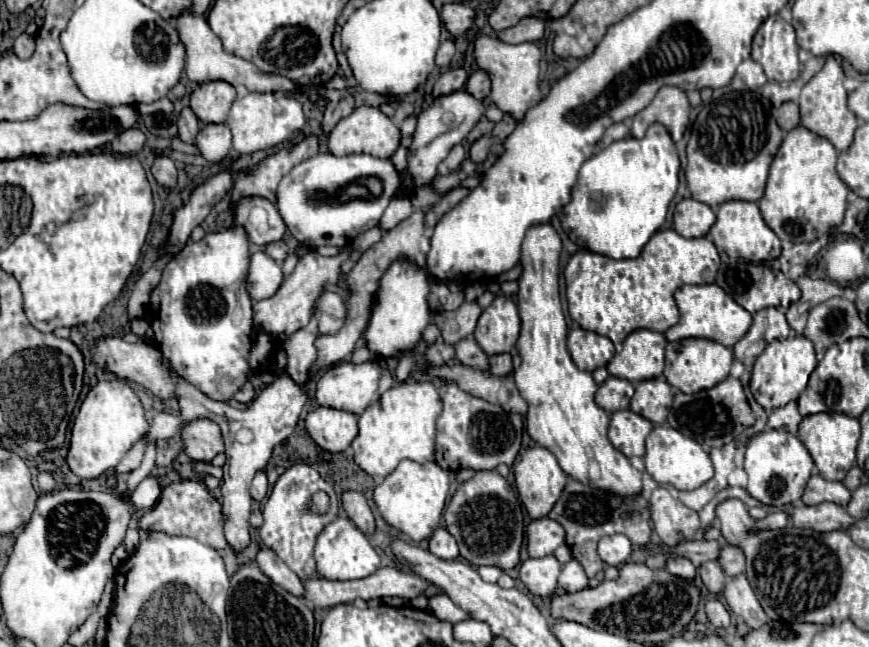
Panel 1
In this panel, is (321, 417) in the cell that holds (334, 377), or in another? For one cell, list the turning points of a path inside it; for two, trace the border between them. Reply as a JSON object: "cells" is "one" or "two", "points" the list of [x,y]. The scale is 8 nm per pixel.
{"cells":"two","points":[[318,406],[337,408],[338,410],[345,410],[346,412],[352,412],[352,414],[359,415]]}

